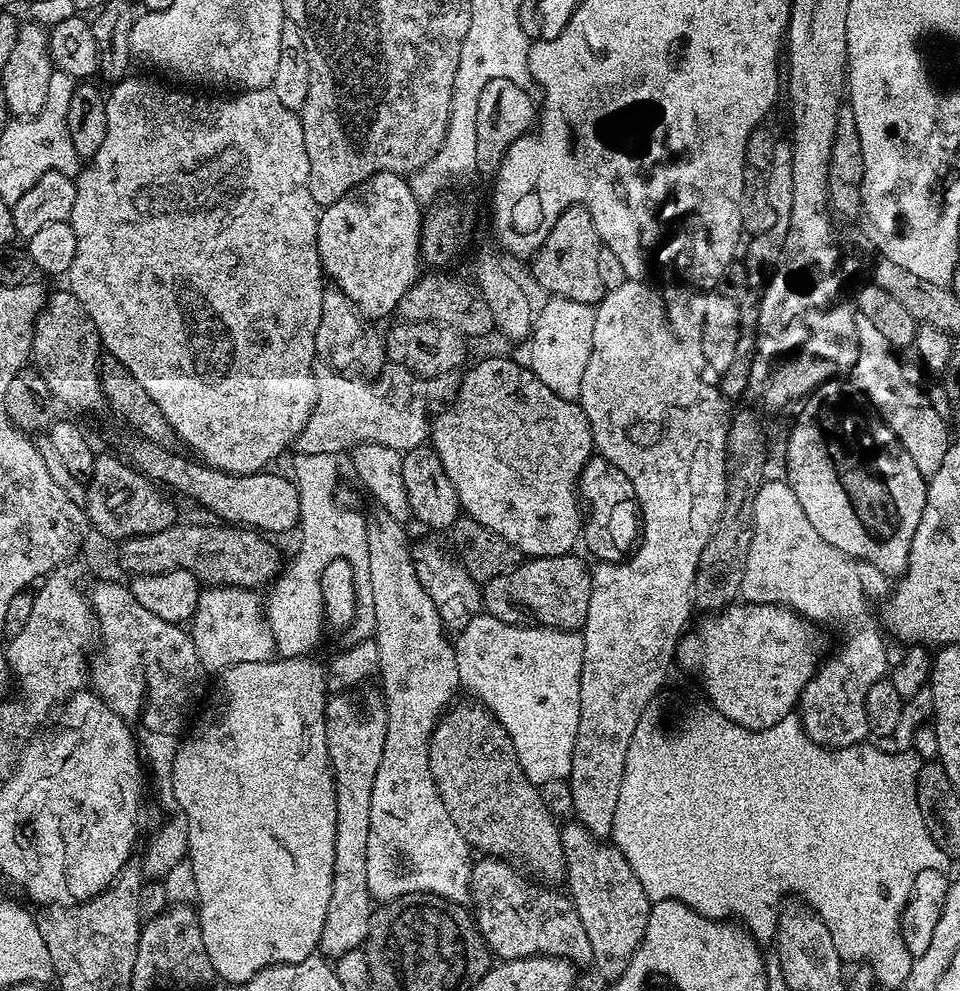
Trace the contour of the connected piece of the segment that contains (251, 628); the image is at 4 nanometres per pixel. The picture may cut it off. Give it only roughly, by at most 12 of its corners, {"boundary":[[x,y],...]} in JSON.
{"boundary":[[208,586],[190,621],[209,673],[273,659],[265,601]]}

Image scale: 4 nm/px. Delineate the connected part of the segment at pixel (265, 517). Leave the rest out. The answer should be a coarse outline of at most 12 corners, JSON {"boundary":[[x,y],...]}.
{"boundary":[[196,474],[191,503],[271,535],[299,522],[287,475]]}

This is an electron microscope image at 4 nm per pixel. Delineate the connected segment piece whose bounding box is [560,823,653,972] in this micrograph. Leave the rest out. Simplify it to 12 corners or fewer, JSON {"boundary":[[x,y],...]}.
{"boundary":[[566,823],[566,892],[624,972],[653,901],[614,843]]}

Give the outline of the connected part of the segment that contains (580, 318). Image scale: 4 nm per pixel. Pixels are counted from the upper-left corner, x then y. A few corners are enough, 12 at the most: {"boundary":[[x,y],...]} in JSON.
{"boundary":[[551,297],[535,319],[528,366],[575,399],[597,309]]}

